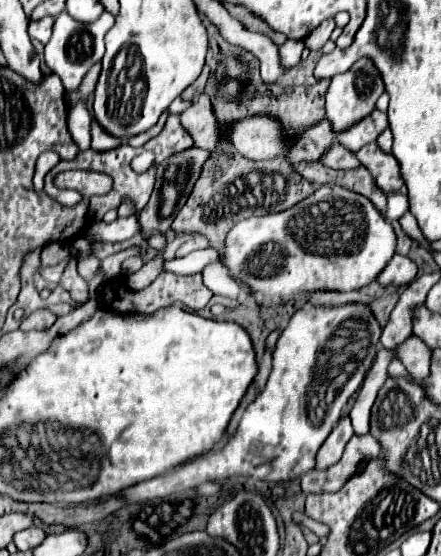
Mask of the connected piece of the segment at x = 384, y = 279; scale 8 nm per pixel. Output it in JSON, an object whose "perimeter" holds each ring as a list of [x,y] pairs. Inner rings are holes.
{"perimeter":[[[394,255],[388,261],[388,265],[382,269],[382,273],[376,277],[376,281],[384,287],[388,287],[388,285],[402,287],[402,285],[410,283],[414,277],[416,277],[416,265],[404,255]]]}

